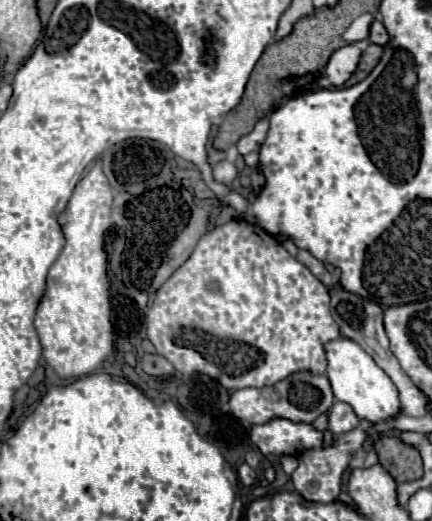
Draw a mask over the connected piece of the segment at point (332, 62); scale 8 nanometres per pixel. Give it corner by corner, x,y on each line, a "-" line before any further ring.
348,44
338,48
326,62
322,76
330,80
332,86
342,86
358,68
360,62
360,46
358,44

